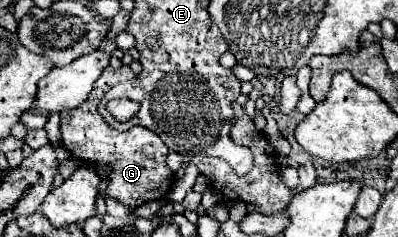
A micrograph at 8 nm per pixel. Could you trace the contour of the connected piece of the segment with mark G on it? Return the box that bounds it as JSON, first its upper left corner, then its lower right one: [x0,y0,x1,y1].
[61,66,173,206]

